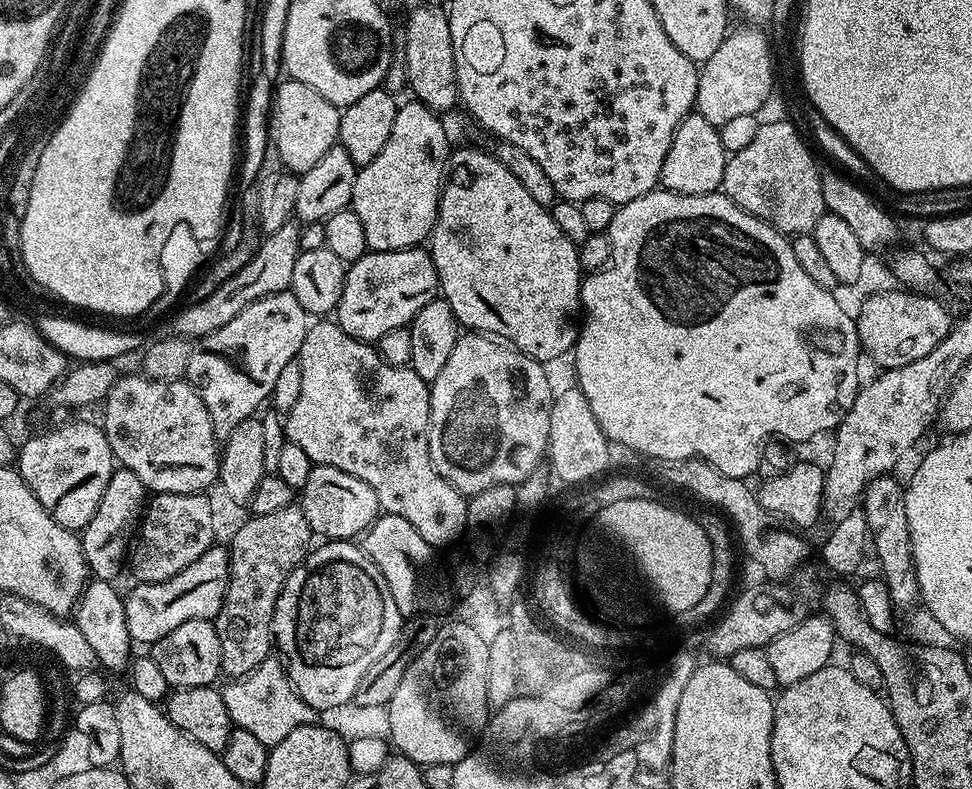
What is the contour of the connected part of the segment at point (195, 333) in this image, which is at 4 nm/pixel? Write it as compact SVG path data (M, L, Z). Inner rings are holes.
M296 222L283 224L278 230L267 233L259 241L259 247L248 262L233 277L218 286L208 298L191 301L189 308L184 308L176 316L175 331L185 338L199 338L214 334L214 330L226 326L234 314L246 310L250 302L275 292L287 292L291 289L294 278L294 262L300 257L301 225Z

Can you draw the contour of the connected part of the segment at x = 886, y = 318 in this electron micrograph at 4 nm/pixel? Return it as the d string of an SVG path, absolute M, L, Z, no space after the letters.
M896 290L900 292L876 292L860 308L860 316L855 317L856 333L860 339L860 346L865 357L868 356L877 364L877 369L897 368L907 366L910 362L918 362L918 358L930 354L938 342L947 338L952 329L954 316L951 316L932 294L917 294L912 290Z

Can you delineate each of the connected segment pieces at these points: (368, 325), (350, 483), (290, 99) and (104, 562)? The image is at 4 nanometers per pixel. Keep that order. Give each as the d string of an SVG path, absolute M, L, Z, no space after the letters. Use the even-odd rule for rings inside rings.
M420 246L389 252L369 250L362 258L347 265L342 298L336 304L334 323L350 338L379 342L386 334L390 334L390 330L411 325L418 310L422 310L426 302L437 299L439 292L440 279L431 251Z
M318 464L310 470L310 478L306 478L306 486L299 489L298 507L306 514L306 522L317 537L325 541L352 540L363 537L369 526L381 515L378 494L362 482L362 478L354 478L354 474L346 474L346 470L338 470L329 464Z
M281 79L271 93L270 115L266 120L268 139L277 151L281 165L293 174L305 172L316 165L322 154L326 154L326 150L340 139L340 114L341 109L322 98L318 90L306 86L306 82Z
M120 466L113 471L110 482L106 482L106 494L98 502L94 518L82 529L80 545L88 563L88 571L97 580L115 581L116 575L126 568L126 553L138 531L140 517L146 507L146 489L138 474Z

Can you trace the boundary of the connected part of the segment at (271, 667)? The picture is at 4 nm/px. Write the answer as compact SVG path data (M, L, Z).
M279 659L263 660L249 676L242 676L223 685L224 705L230 714L233 725L242 730L250 730L258 742L262 742L270 750L286 734L298 730L303 724L317 723L318 713L296 693L292 681L288 679L285 665Z

